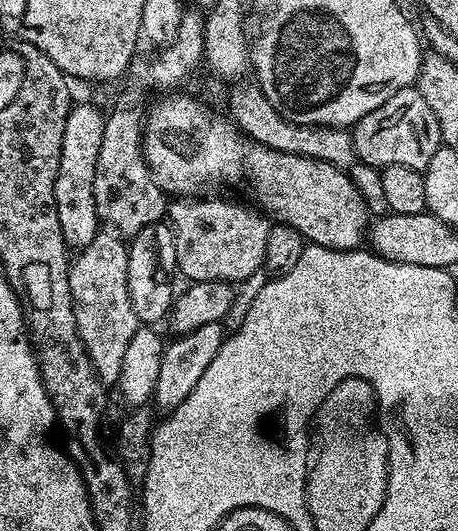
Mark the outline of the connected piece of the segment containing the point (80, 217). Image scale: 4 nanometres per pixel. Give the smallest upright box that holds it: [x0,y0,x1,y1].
[56,103,105,250]

